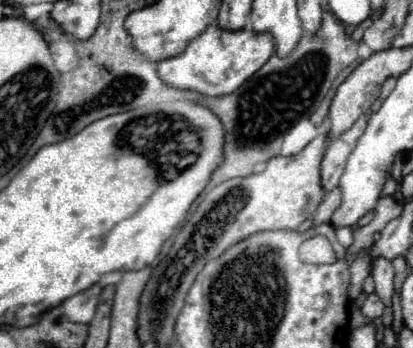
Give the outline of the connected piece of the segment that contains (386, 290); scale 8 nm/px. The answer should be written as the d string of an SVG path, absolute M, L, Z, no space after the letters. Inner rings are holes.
M374 257L372 261L372 277L376 283L376 295L386 303L386 315L382 317L384 325L392 323L392 307L390 307L390 299L394 295L394 267L392 261L388 261L386 257Z

